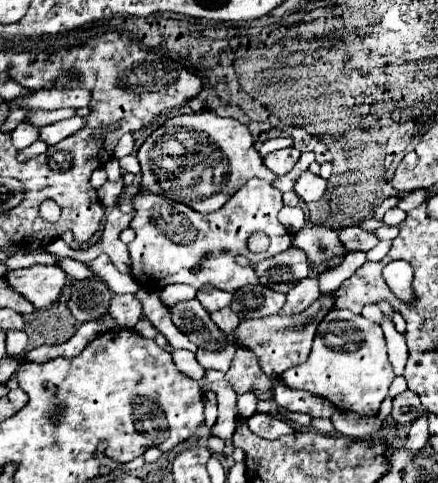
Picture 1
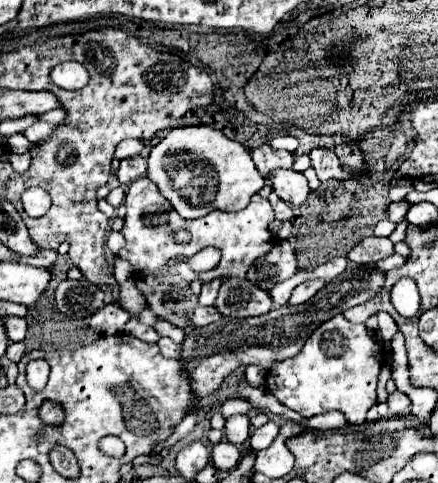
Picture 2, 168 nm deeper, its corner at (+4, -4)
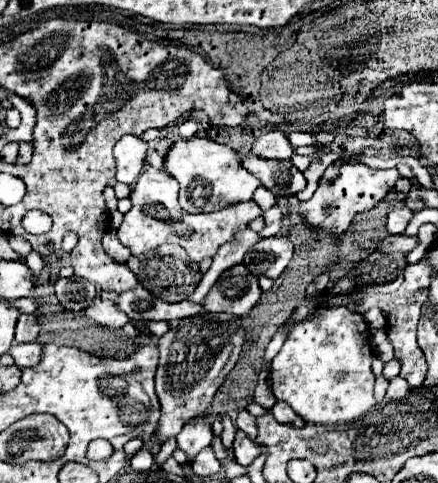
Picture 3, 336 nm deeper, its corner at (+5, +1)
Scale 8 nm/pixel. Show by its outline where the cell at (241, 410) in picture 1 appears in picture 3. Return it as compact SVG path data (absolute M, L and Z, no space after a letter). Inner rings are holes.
M237 431L235 443L233 443L233 453L235 453L235 461L239 465L245 465L247 467L247 465L253 463L253 459L257 459L261 455L261 449L243 431Z

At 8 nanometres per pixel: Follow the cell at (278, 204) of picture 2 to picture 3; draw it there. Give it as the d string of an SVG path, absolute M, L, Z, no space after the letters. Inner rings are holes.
M275 205L271 207L267 213L263 213L263 219L265 219L265 227L261 229L259 237L265 239L265 237L273 237L279 233L281 229L281 209Z

